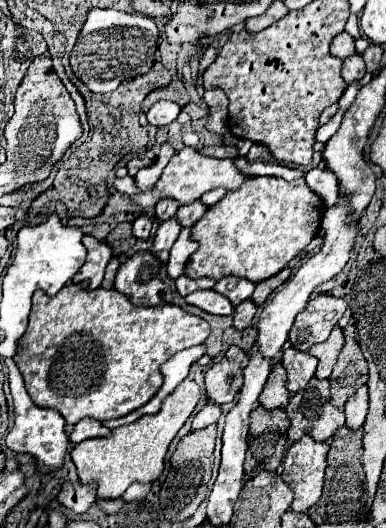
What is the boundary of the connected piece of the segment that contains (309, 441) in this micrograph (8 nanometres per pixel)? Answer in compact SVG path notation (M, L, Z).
M303 436L287 450L281 476L295 492L291 510L307 512L321 498L327 452L329 444L315 442L311 436Z

